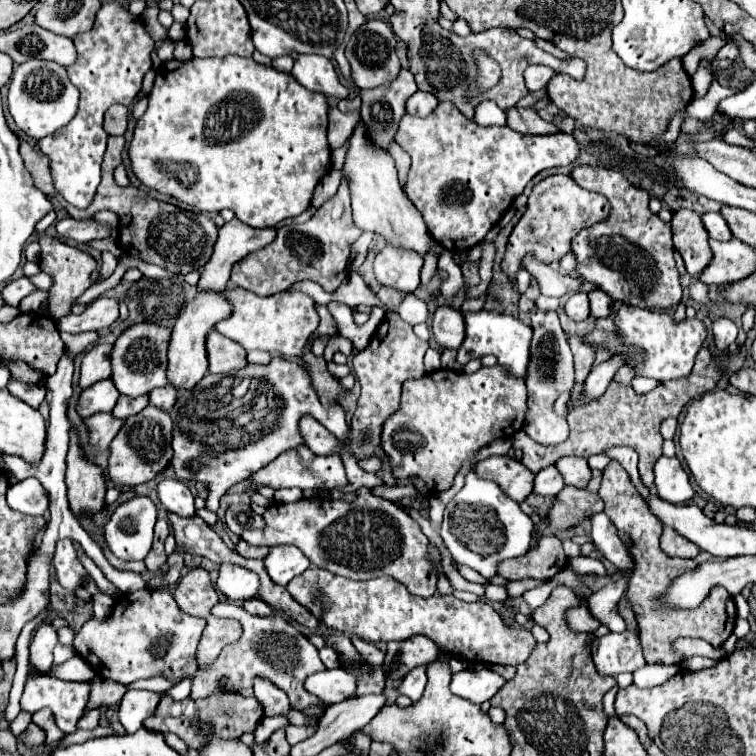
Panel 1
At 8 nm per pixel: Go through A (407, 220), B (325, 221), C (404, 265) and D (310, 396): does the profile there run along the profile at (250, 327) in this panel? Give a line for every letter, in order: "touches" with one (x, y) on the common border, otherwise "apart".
A: apart
B: touches (257, 293)
C: apart
D: touches (285, 358)

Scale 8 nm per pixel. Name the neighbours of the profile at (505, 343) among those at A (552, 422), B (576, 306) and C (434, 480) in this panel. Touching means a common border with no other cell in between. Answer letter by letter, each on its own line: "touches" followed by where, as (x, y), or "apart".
A: touches (529, 351)
B: apart
C: touches (510, 372)

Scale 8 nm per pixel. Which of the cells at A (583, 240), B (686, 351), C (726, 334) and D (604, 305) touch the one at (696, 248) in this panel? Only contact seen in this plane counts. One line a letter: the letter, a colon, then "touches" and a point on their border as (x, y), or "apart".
A: touches (671, 235)
B: apart
C: apart
D: apart

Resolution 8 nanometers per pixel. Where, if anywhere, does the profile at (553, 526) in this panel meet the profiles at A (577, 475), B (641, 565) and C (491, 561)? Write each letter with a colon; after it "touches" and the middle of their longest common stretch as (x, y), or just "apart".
A: touches (575, 487)
B: touches (602, 501)
C: touches (532, 535)

